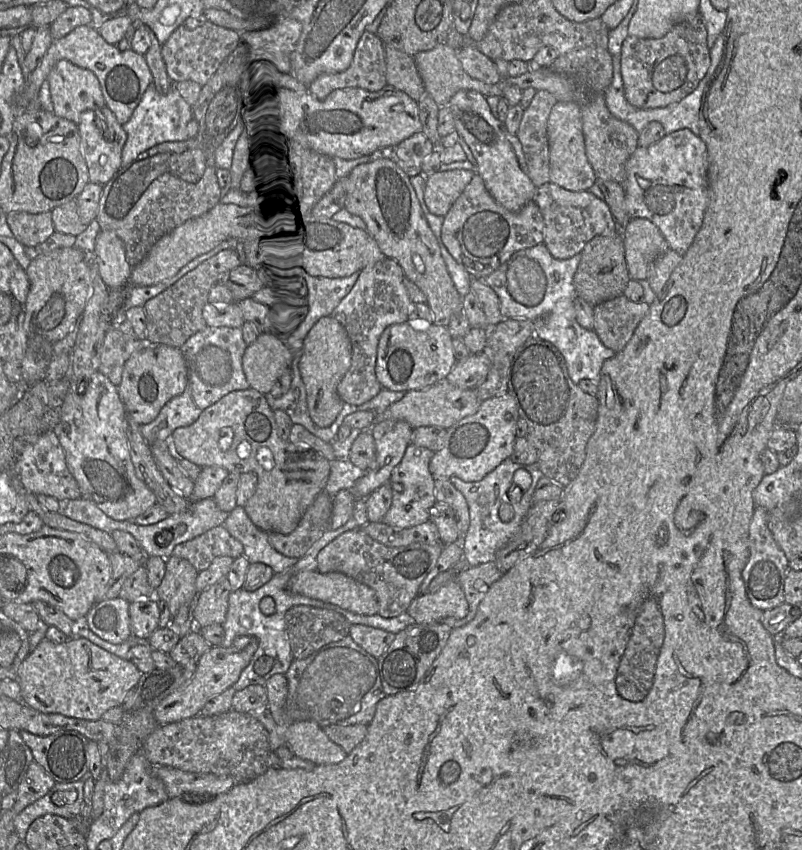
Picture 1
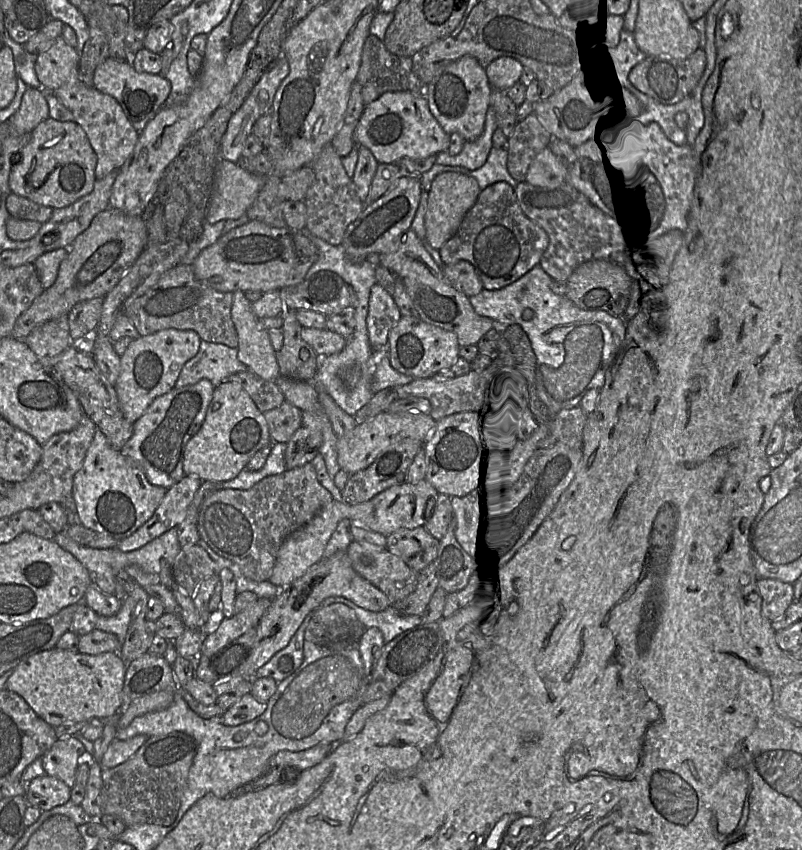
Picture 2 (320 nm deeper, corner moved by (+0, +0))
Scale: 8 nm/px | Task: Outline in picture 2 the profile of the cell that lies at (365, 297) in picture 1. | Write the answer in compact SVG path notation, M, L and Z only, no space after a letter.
M375 283L370 291L366 320L369 342L374 352L387 346L388 353L389 332L401 317L393 297L379 283Z

